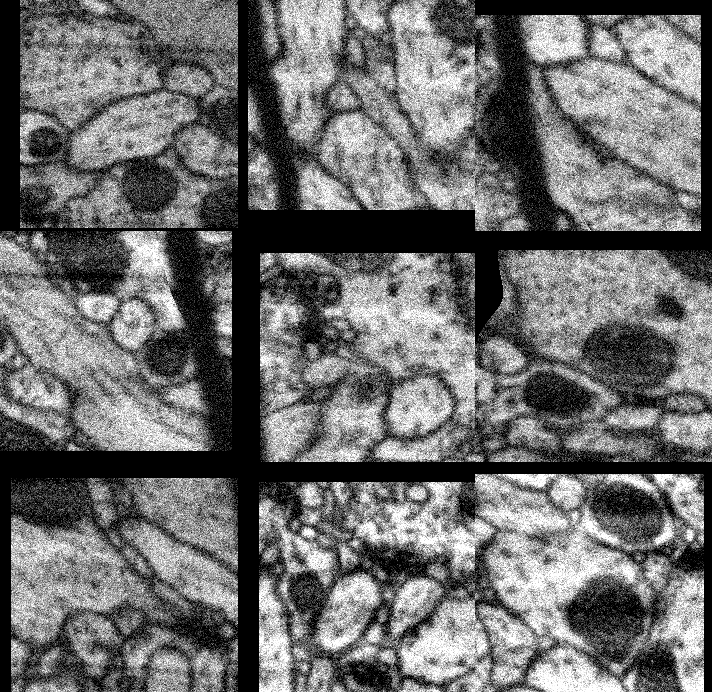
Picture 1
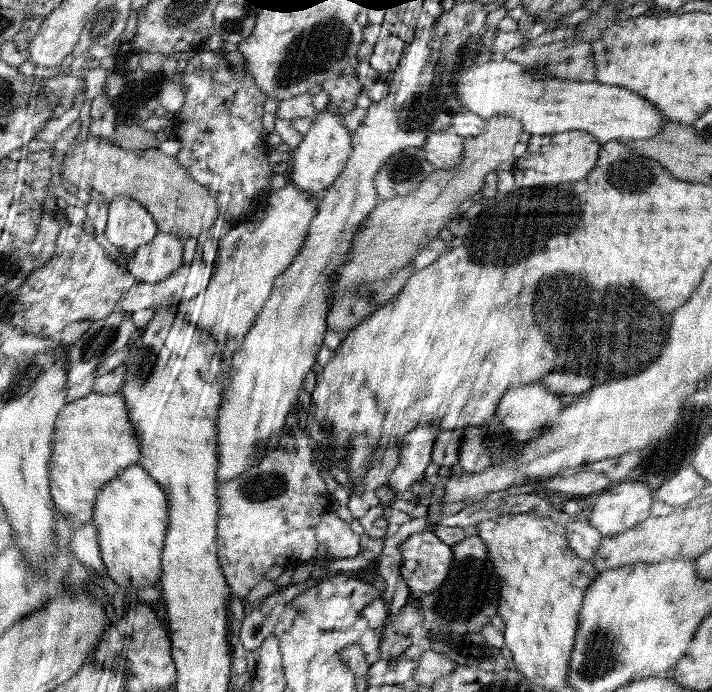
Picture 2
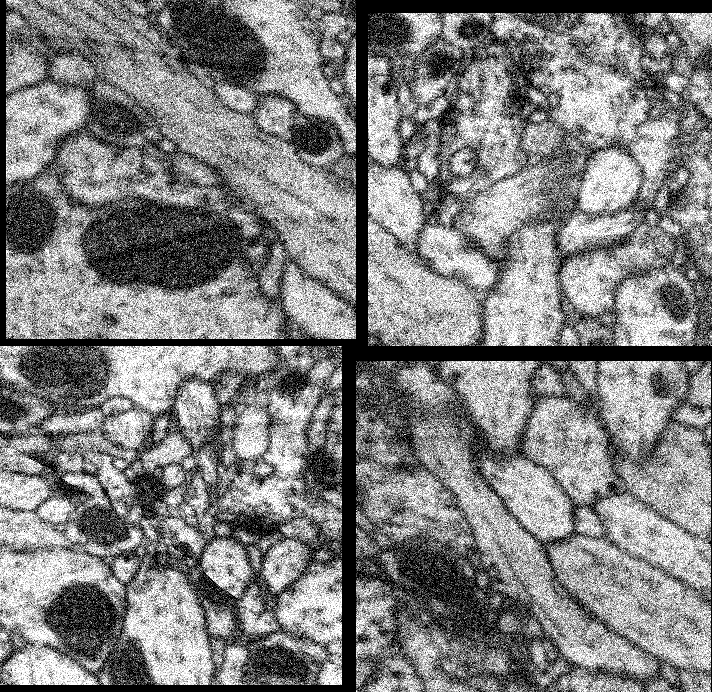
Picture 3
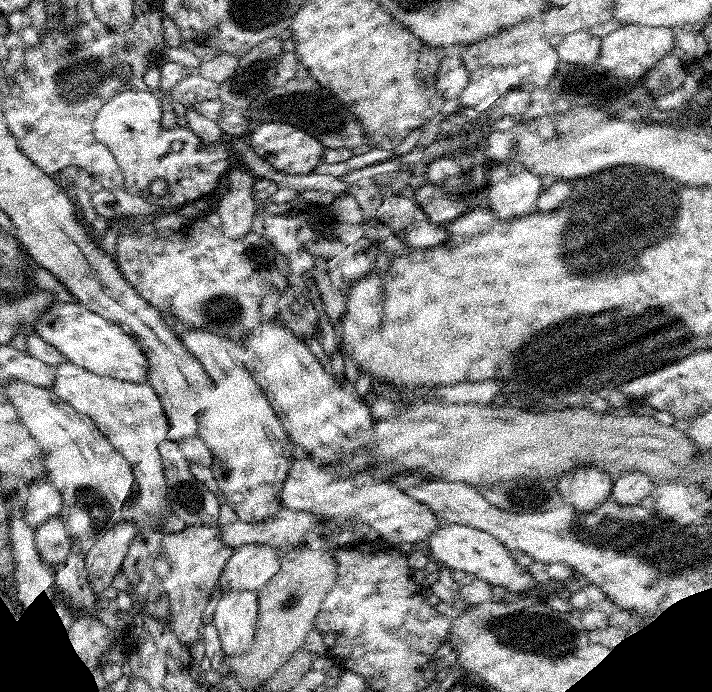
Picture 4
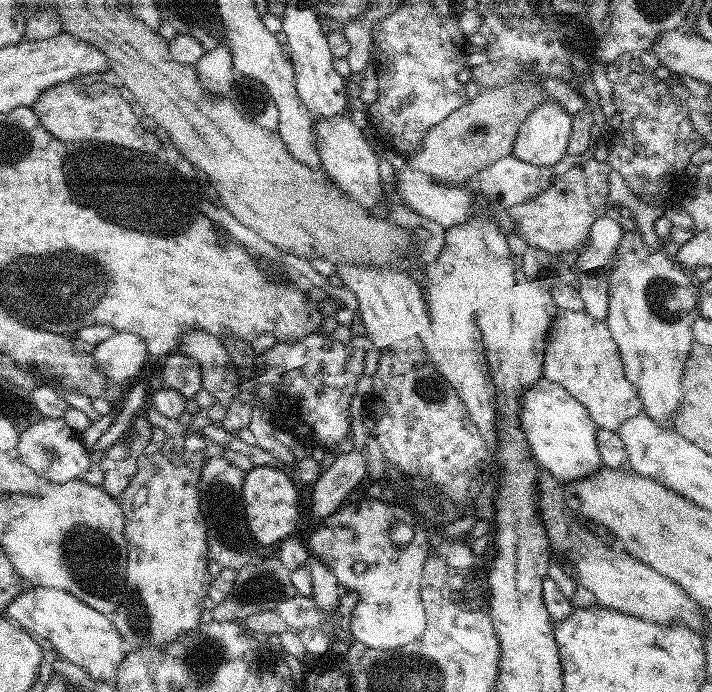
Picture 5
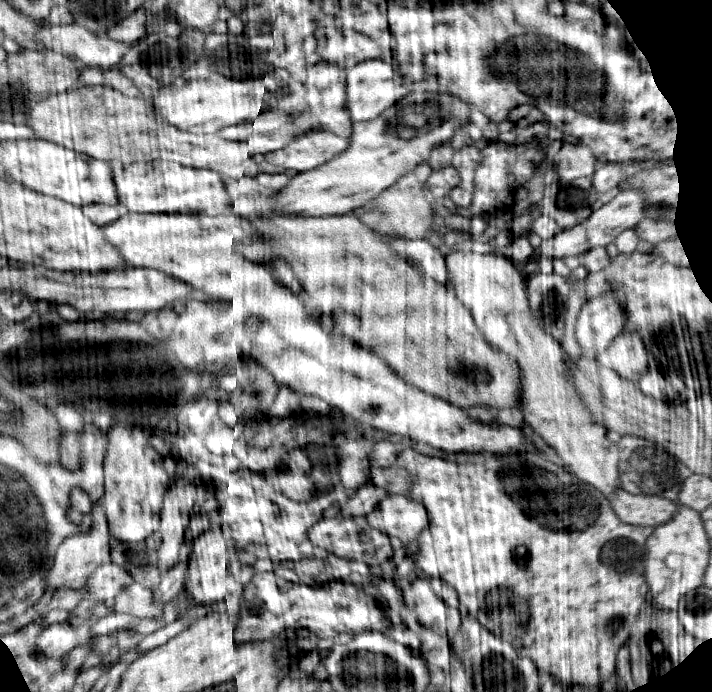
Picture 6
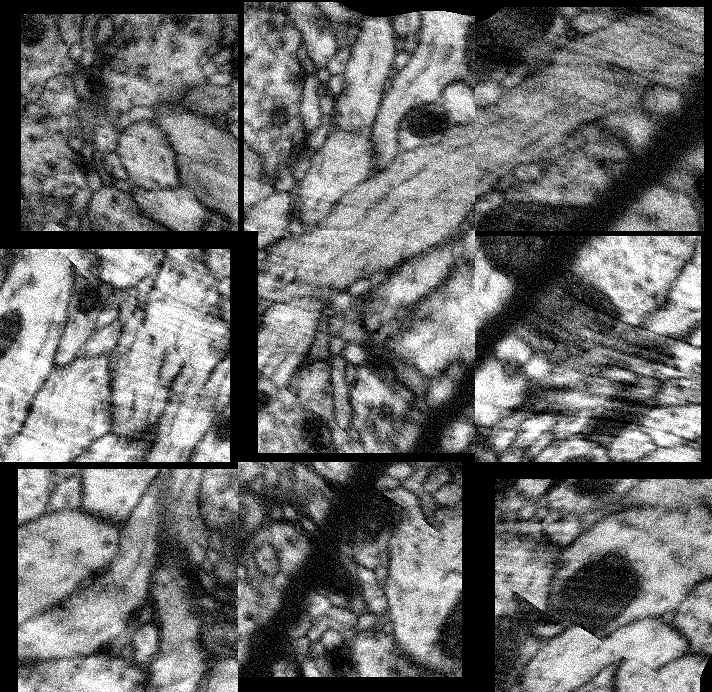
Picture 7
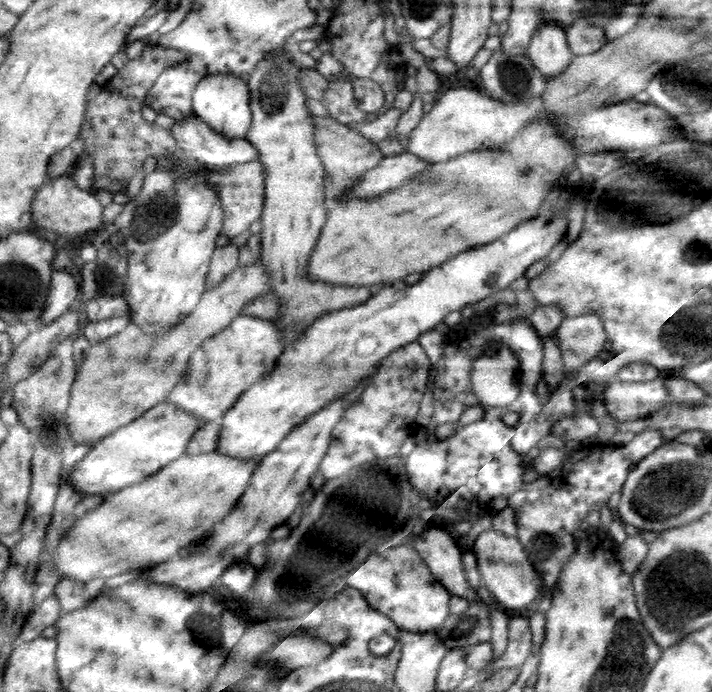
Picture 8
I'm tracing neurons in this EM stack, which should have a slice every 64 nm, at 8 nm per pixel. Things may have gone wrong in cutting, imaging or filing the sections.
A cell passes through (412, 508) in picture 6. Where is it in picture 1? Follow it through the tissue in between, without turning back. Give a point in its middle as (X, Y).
(93, 637)

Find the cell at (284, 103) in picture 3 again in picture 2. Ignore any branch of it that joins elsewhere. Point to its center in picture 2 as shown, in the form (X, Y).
(443, 148)

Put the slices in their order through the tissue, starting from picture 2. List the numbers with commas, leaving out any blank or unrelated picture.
2, 4, 5, 7, 3, 1, 8, 6

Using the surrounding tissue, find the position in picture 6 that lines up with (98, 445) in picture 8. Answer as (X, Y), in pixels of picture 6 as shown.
(25, 137)

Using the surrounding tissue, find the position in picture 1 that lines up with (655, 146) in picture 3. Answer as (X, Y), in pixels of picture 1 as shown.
(467, 379)

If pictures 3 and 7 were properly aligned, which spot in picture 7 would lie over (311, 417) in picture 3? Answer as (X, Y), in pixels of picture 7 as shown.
(351, 397)

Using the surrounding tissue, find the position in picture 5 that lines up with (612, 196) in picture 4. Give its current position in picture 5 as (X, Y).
(51, 308)

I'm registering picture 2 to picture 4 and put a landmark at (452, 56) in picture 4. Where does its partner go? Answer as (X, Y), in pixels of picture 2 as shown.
(596, 563)

